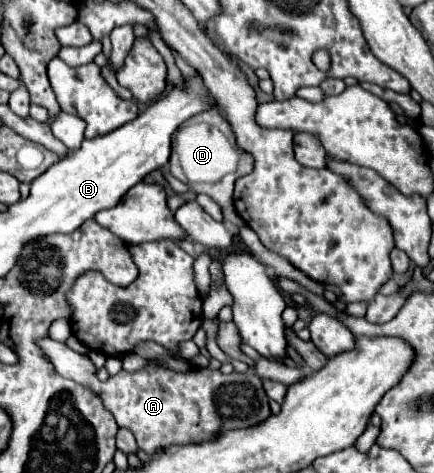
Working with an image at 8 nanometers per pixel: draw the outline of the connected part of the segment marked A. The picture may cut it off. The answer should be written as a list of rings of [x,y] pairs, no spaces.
[[[44,337],[44,339],[38,339],[36,345],[54,363],[54,369],[62,377],[72,379],[72,381],[80,383],[82,387],[90,387],[90,391],[94,391],[102,399],[104,407],[114,415],[118,427],[130,429],[134,433],[134,437],[136,437],[138,447],[150,457],[156,451],[172,447],[172,445],[194,445],[194,443],[214,441],[224,431],[254,427],[254,425],[258,425],[258,423],[262,423],[264,419],[270,417],[268,395],[266,395],[266,391],[262,387],[262,379],[256,373],[230,373],[230,375],[224,375],[220,371],[210,371],[210,369],[192,369],[188,373],[176,373],[176,371],[172,371],[168,367],[148,365],[146,369],[136,371],[136,373],[120,371],[118,375],[108,377],[106,381],[98,381],[98,377],[94,375],[94,363],[86,355],[80,355],[80,353],[72,351],[66,343],[58,343],[58,341],[52,341],[50,337]]]

